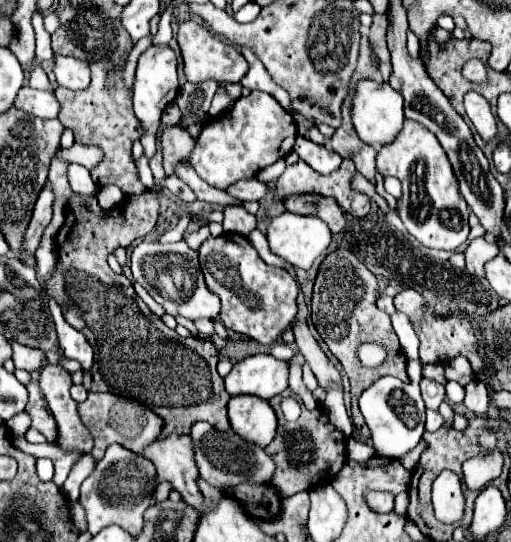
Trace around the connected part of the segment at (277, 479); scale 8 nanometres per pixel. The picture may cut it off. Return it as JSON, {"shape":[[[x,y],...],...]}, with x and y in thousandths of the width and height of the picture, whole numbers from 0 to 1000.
{"shape":[[[569,718],[526,736],[526,747],[542,762],[546,784],[542,784],[542,803],[519,825],[519,836],[538,851],[538,873],[530,895],[538,895],[550,917],[569,917],[585,906],[605,906],[620,895],[636,895],[656,880],[656,873],[675,858],[675,806],[667,795],[656,792],[656,784],[648,784],[632,751],[620,751],[616,758],[601,758],[593,751],[589,769],[577,780],[562,780],[546,755],[554,732],[585,736]]]}

